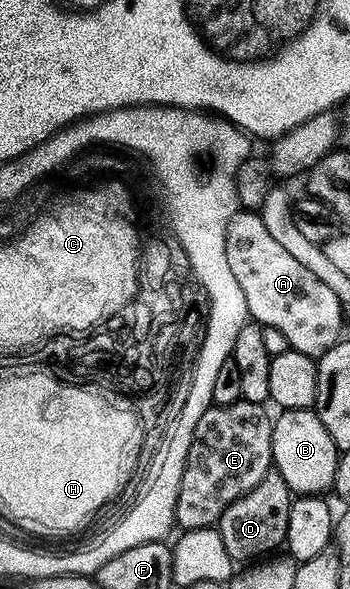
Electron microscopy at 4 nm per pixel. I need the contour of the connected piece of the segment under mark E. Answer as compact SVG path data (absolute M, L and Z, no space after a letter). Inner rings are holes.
M241 400L227 406L213 405L196 424L194 443L188 448L184 476L174 509L175 523L182 530L213 527L233 502L240 500L272 468L272 414L260 402Z

